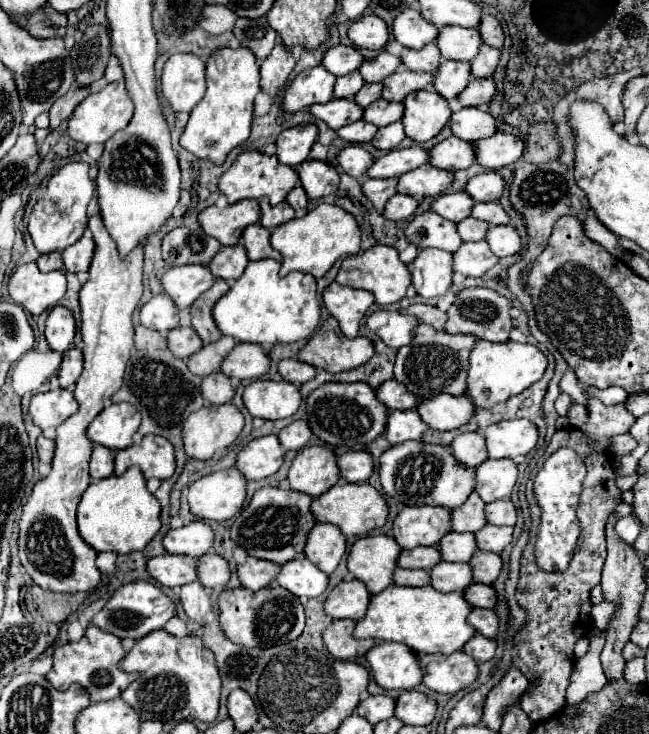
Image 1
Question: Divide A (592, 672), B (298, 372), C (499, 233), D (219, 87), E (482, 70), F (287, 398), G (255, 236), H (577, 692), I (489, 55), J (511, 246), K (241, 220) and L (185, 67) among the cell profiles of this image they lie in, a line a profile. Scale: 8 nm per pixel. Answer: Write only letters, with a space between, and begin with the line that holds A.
A H
B
C J
D
E I
F
G
K
L

